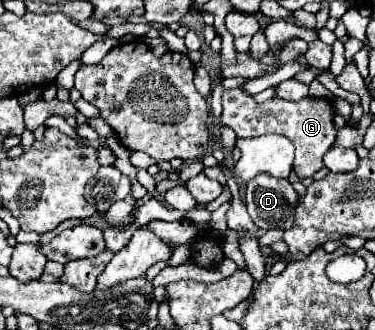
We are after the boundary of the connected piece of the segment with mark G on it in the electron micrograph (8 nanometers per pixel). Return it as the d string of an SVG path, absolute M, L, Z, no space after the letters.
M238 86L232 90L224 90L222 94L222 122L230 126L238 138L254 138L262 134L282 134L286 136L294 148L294 172L300 178L312 176L322 168L322 156L332 148L336 140L336 128L334 128L334 108L324 98L304 98L300 102L288 102L282 98L266 100L264 104L256 104L252 96L246 96L246 92Z

